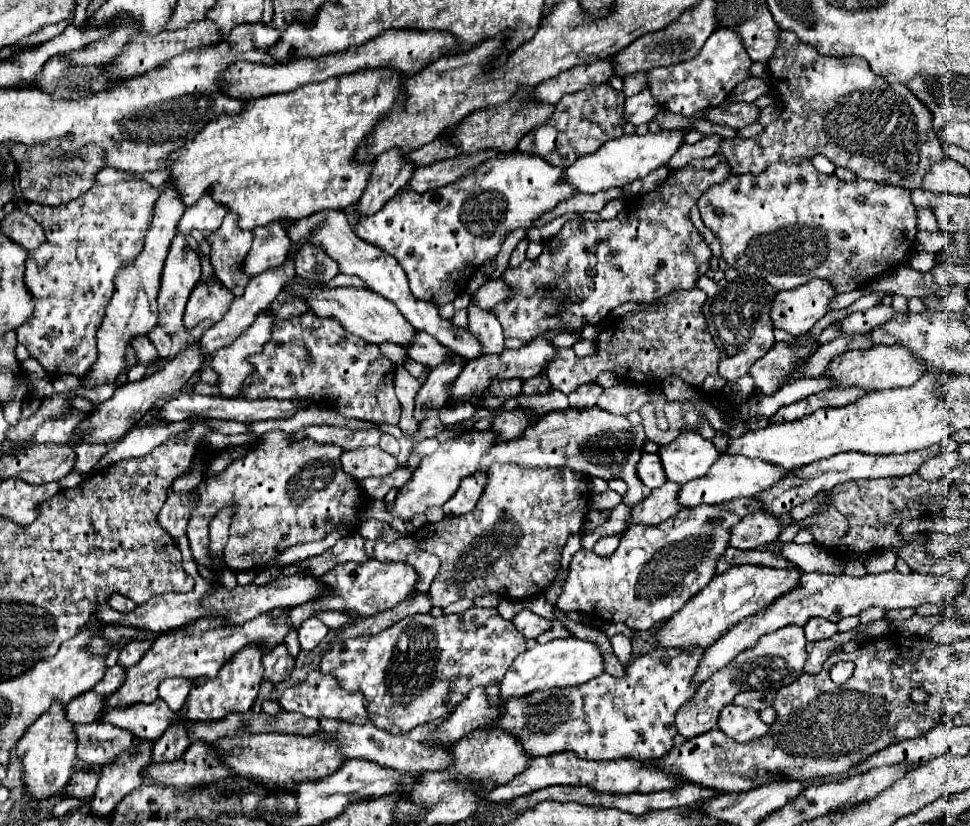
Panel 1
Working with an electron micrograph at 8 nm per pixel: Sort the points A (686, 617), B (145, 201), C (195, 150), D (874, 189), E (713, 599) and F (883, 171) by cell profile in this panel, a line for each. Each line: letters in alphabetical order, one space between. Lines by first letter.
A E
B
C
D
F

